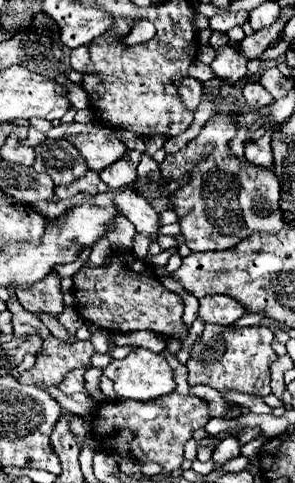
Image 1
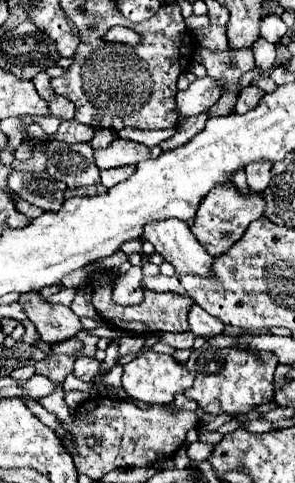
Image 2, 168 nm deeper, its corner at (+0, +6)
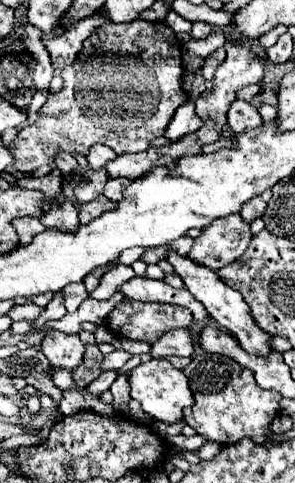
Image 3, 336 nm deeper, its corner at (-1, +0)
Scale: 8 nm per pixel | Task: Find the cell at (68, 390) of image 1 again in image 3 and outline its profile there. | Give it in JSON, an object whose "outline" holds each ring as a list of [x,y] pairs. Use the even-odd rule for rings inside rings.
{"outline":[[[113,351],[113,353],[103,357],[101,371],[105,371],[105,369],[121,369],[125,365],[125,361],[129,361],[129,359],[131,359],[131,353],[127,353],[127,351]]]}

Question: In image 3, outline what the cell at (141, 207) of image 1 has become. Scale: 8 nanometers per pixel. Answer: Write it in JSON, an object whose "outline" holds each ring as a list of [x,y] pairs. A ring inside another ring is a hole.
{"outline":[[[167,249],[167,261],[173,265],[175,273],[181,275],[181,279],[183,279],[185,287],[191,291],[191,295],[193,295],[197,301],[201,301],[201,303],[205,305],[209,317],[215,319],[221,327],[229,329],[229,331],[237,337],[237,341],[245,347],[245,351],[255,353],[255,355],[267,355],[267,353],[271,351],[271,347],[269,347],[269,339],[271,339],[271,337],[269,337],[265,331],[261,331],[261,329],[257,327],[257,323],[251,319],[249,307],[247,307],[247,303],[243,301],[243,297],[241,297],[239,291],[235,291],[235,289],[231,289],[227,283],[223,283],[223,281],[219,279],[219,275],[217,275],[213,269],[195,263],[195,261],[189,259],[187,255],[179,255],[175,249]]]}

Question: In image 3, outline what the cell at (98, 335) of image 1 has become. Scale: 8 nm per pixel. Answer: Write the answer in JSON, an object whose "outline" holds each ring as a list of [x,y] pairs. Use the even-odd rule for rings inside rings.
{"outline":[[[71,283],[63,289],[63,295],[65,295],[65,309],[69,313],[75,313],[79,309],[79,305],[89,297],[87,289],[83,283]]]}

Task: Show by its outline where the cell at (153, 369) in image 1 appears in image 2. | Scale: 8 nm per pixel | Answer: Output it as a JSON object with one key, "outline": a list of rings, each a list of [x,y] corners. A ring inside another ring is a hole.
{"outline":[[[146,351],[138,357],[134,357],[130,363],[124,365],[124,375],[122,375],[122,387],[124,391],[144,403],[150,405],[168,405],[172,403],[176,393],[184,393],[186,389],[190,389],[194,381],[194,375],[188,373],[184,369],[182,363],[178,363],[172,355],[162,355],[162,353],[154,353],[154,351]]]}

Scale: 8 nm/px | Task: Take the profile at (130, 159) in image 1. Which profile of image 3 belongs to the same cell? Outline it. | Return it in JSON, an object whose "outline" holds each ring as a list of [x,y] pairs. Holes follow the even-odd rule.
{"outline":[[[123,177],[109,179],[107,185],[105,185],[103,195],[105,195],[107,199],[111,199],[111,201],[119,201],[119,199],[123,199],[123,189],[125,189],[127,185],[131,185],[129,179],[123,179]]]}

